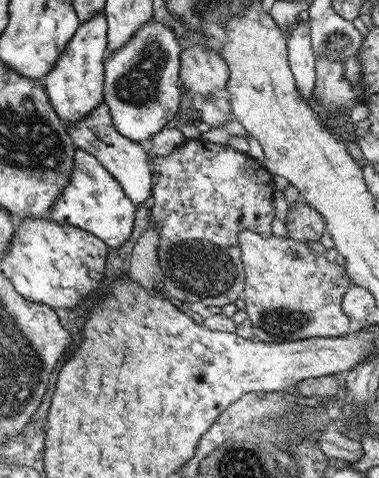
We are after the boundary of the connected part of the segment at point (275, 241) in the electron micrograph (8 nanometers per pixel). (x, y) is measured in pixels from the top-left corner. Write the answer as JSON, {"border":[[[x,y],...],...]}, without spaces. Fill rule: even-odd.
{"border":[[[241,230],[239,234],[239,244],[241,244],[241,262],[243,268],[247,270],[247,286],[243,290],[243,300],[245,300],[245,314],[251,322],[251,330],[253,330],[253,340],[257,342],[267,342],[267,344],[289,344],[289,342],[297,342],[297,340],[307,340],[307,338],[343,338],[349,332],[349,320],[347,316],[343,316],[343,294],[349,290],[349,282],[347,282],[347,274],[343,266],[337,266],[335,262],[327,262],[325,260],[325,250],[323,254],[313,254],[307,244],[299,244],[291,238],[277,238],[275,234],[271,234],[271,238],[261,238],[255,234],[255,230]]]}

